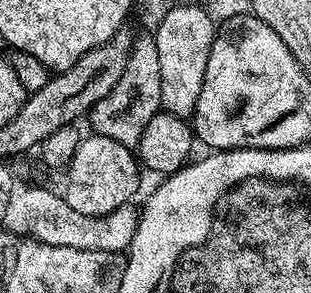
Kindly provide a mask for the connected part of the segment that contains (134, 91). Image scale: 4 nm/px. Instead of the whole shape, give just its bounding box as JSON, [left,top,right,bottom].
[90,36,162,150]

